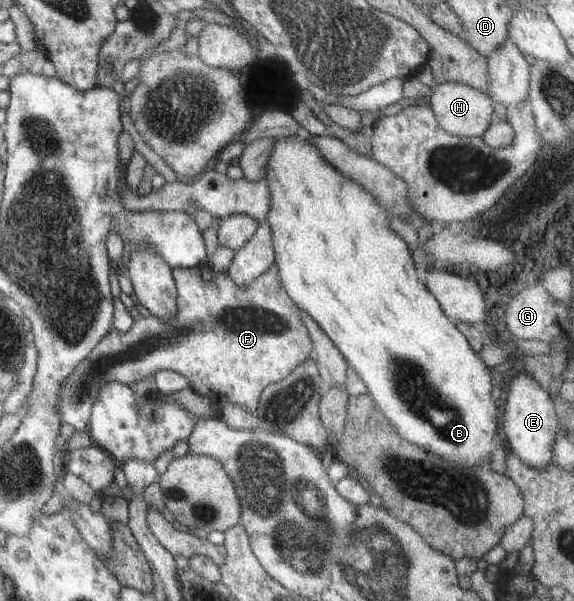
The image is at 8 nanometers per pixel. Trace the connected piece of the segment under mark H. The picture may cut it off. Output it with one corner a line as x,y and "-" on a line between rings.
439,83
427,100
441,128
453,136
481,138
490,125
494,111
491,96
464,84

